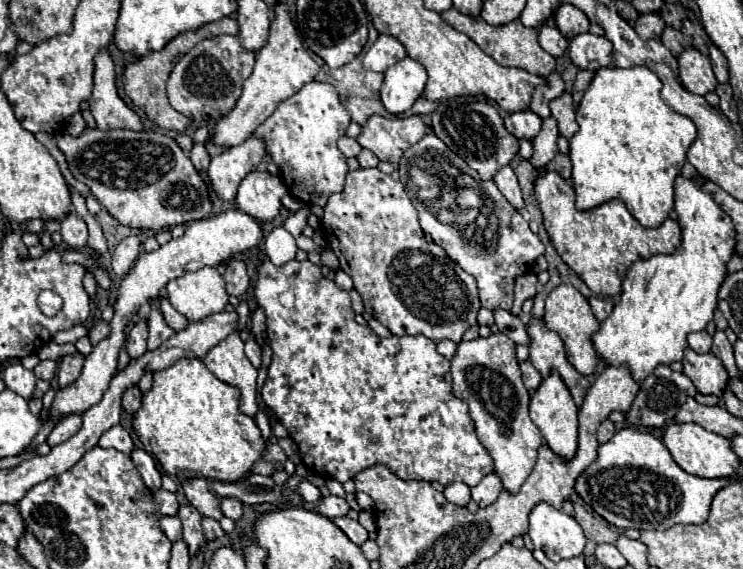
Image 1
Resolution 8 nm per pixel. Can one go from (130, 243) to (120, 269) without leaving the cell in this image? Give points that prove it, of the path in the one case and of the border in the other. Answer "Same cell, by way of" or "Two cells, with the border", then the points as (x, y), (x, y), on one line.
Same cell, by way of (124, 255)

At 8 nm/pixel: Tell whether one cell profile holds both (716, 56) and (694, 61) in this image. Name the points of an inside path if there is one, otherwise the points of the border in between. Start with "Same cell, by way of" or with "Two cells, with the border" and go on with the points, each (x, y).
Two cells, with the border (709, 55), (709, 59), (711, 60), (711, 65), (714, 74), (716, 75), (716, 80), (719, 83)

